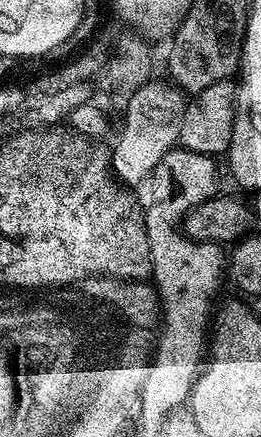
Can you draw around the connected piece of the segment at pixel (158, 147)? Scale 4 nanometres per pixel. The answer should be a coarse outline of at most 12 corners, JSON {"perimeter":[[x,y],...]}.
{"perimeter":[[148,81],[128,96],[114,171],[144,184],[178,146],[183,99]]}

